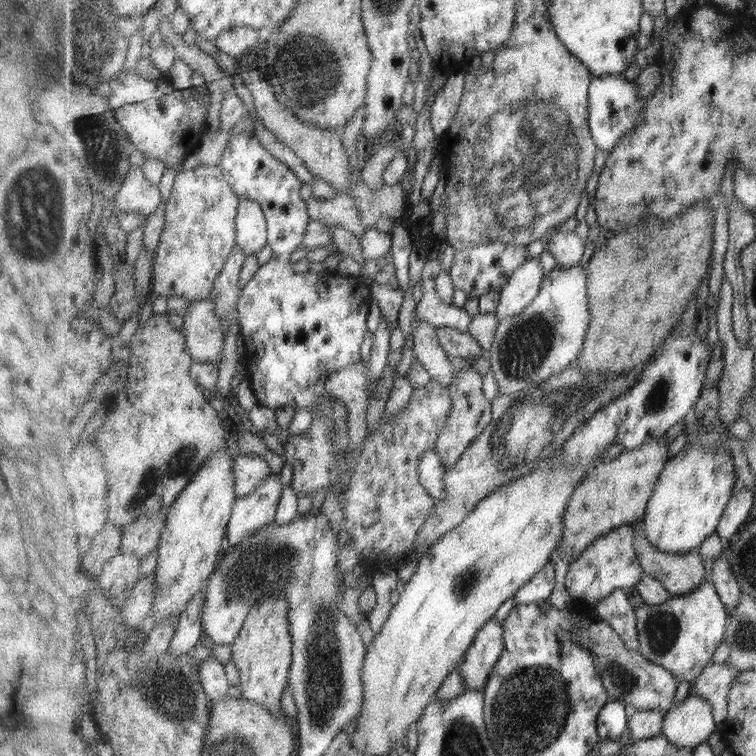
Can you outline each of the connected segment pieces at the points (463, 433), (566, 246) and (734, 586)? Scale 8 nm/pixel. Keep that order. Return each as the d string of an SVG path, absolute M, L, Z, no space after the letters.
M471 366L463 367L457 374L457 378L454 378L451 386L449 386L454 407L443 432L438 436L435 448L446 468L454 467L459 462L463 453L494 419L494 402L491 402L489 398L485 398L481 386L483 386L483 377Z
M558 227L545 241L545 250L555 256L559 268L569 269L581 262L585 254L585 239L577 236L575 231L561 231Z
M724 552L716 558L711 576L723 604L726 604L727 612L730 612L730 615L733 614L739 606L743 592L738 577L731 568L730 560L724 556Z

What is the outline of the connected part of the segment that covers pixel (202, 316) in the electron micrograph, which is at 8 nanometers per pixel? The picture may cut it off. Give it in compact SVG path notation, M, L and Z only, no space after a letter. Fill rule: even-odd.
M210 299L193 301L182 317L185 326L181 329L187 340L187 349L195 361L219 363L225 346L223 322Z

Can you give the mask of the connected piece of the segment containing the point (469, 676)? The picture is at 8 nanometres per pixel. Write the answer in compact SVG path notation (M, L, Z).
M494 618L478 632L473 646L460 663L464 690L479 690L486 687L487 681L494 674L495 665L500 662L505 650L505 634L502 623Z

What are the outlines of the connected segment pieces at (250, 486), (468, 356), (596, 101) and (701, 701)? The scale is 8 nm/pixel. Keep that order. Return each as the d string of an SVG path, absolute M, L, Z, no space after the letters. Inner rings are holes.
M240 450L240 454L235 454L234 458L235 492L238 497L251 494L273 472L261 455L243 453Z
M443 327L437 330L441 347L447 351L448 356L457 356L465 360L475 360L481 358L483 348L475 337L467 332L460 332L459 330Z
M596 76L590 84L590 131L600 150L608 154L615 150L619 141L634 131L644 120L647 99L638 91L635 81L619 76Z
M693 693L665 715L662 735L675 746L695 748L707 743L709 736L720 728L712 702Z

